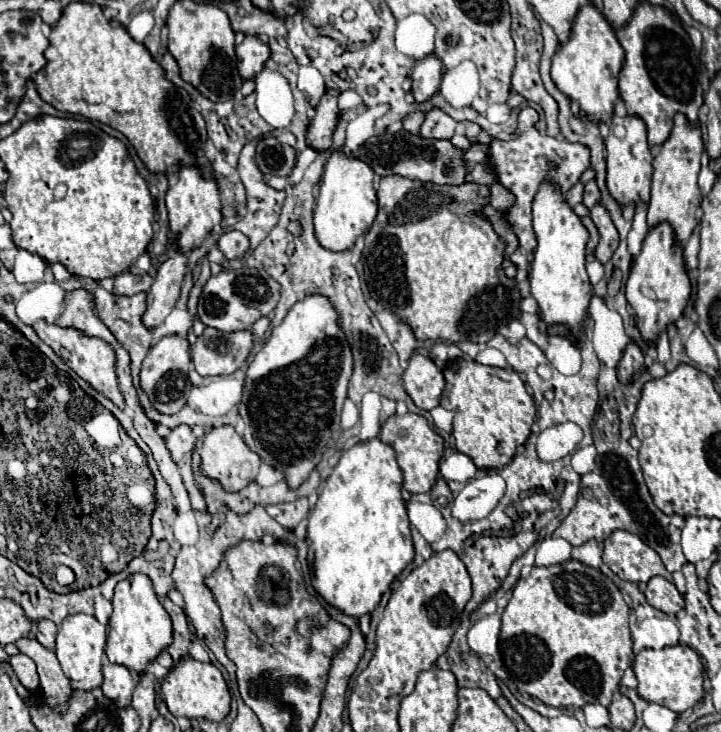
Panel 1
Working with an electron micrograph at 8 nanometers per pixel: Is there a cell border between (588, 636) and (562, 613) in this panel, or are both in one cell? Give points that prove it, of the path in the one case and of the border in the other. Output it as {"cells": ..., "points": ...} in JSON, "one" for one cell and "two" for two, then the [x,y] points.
{"cells":"one","points":[[587,623]]}

